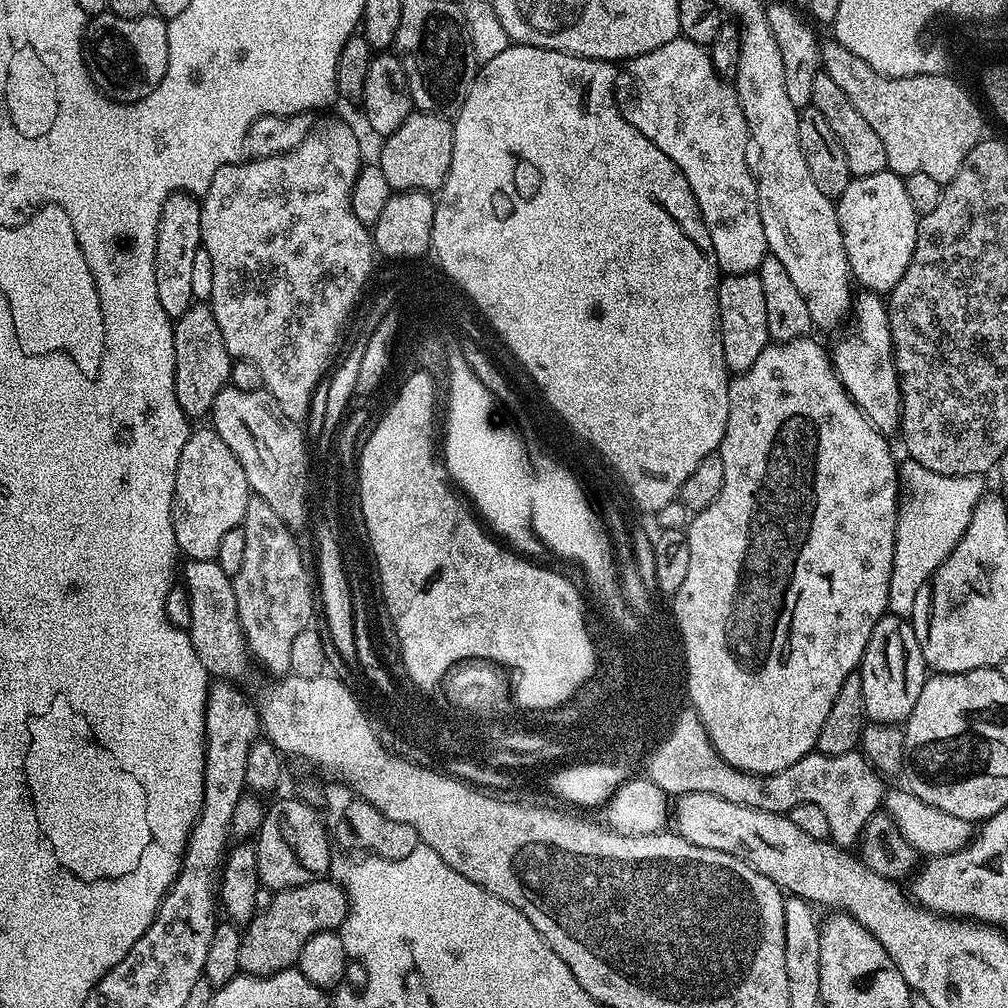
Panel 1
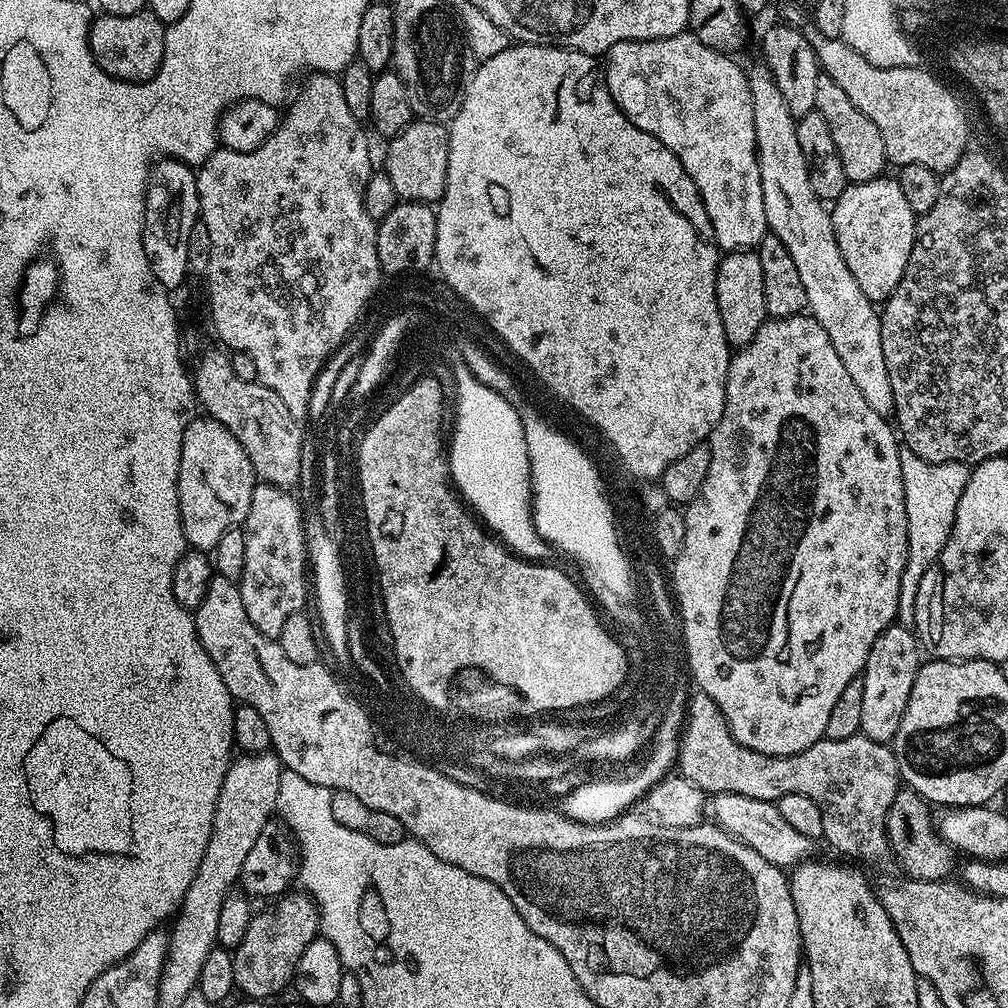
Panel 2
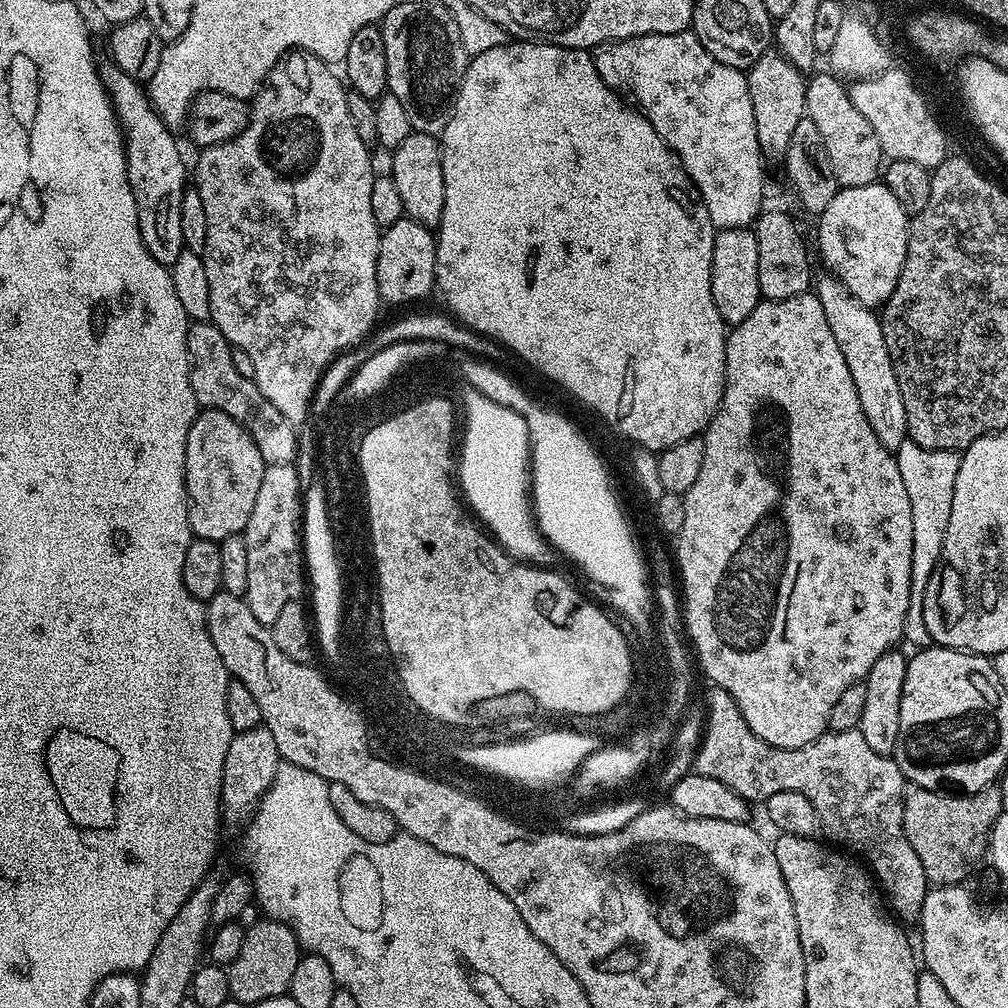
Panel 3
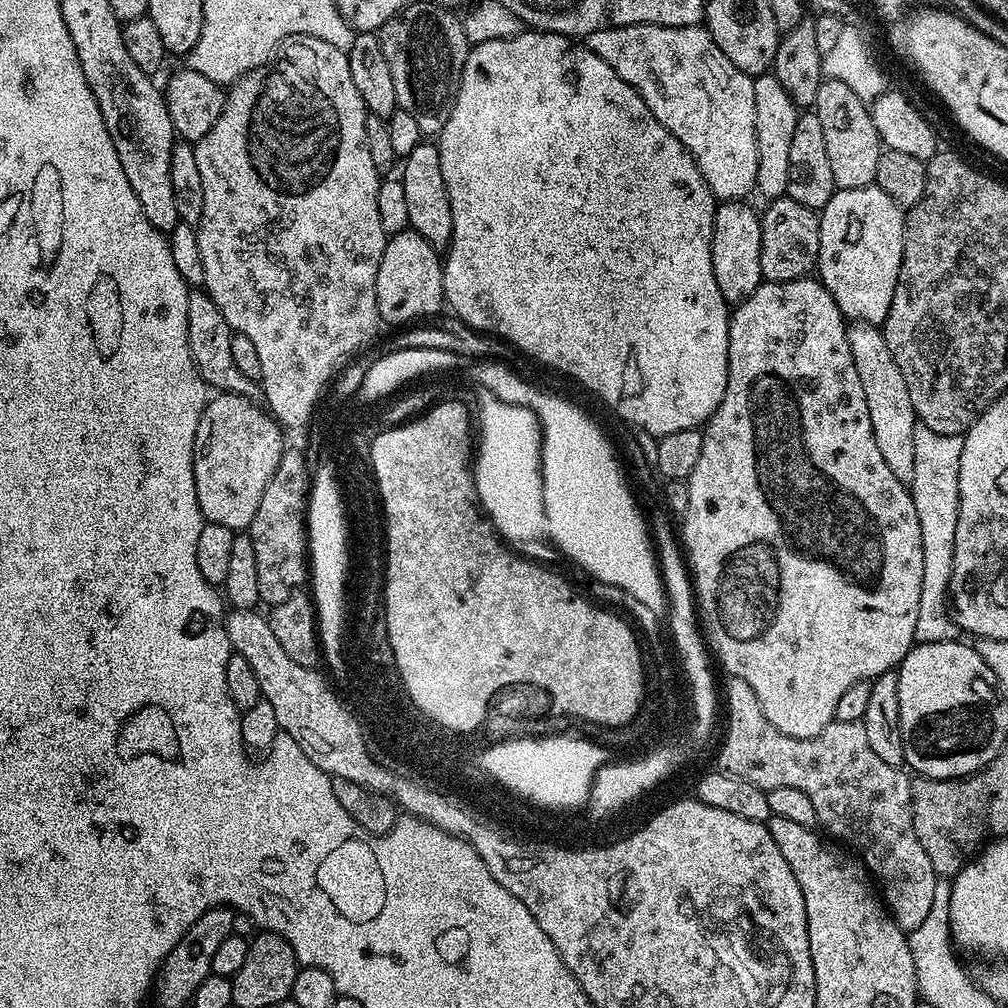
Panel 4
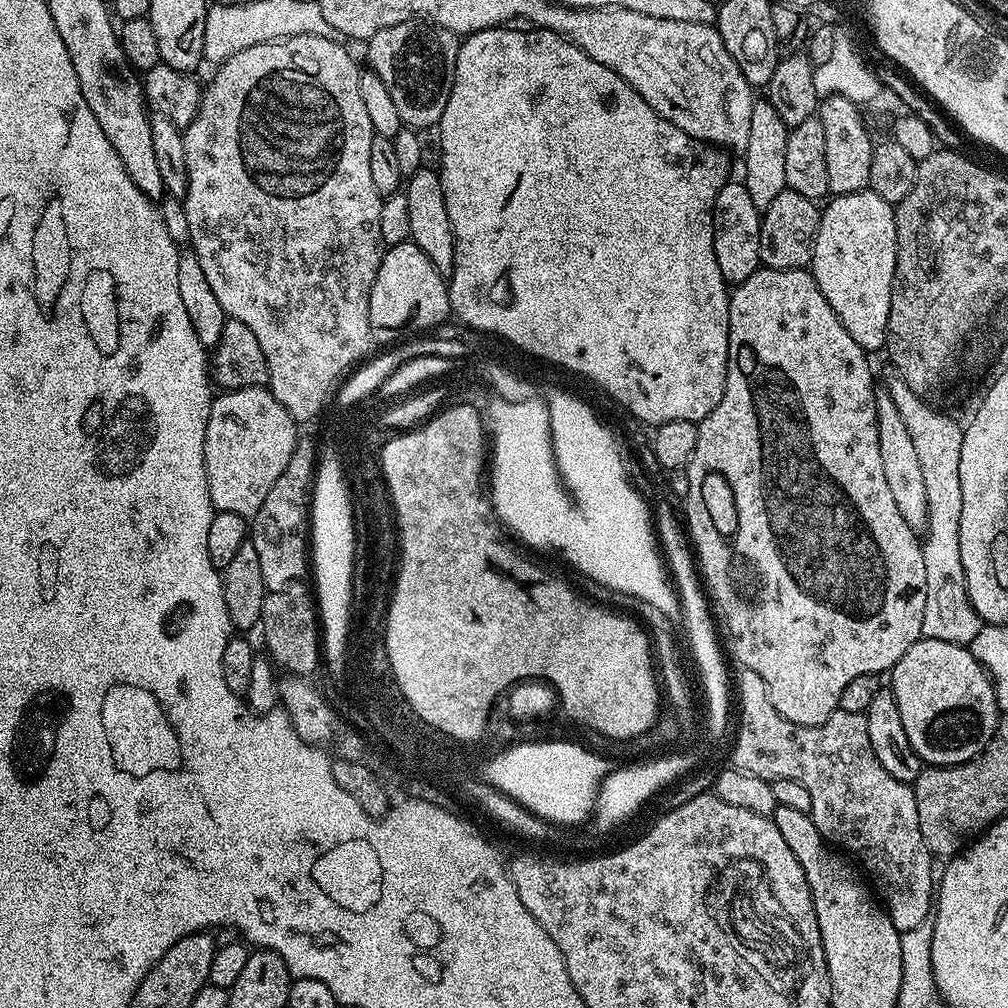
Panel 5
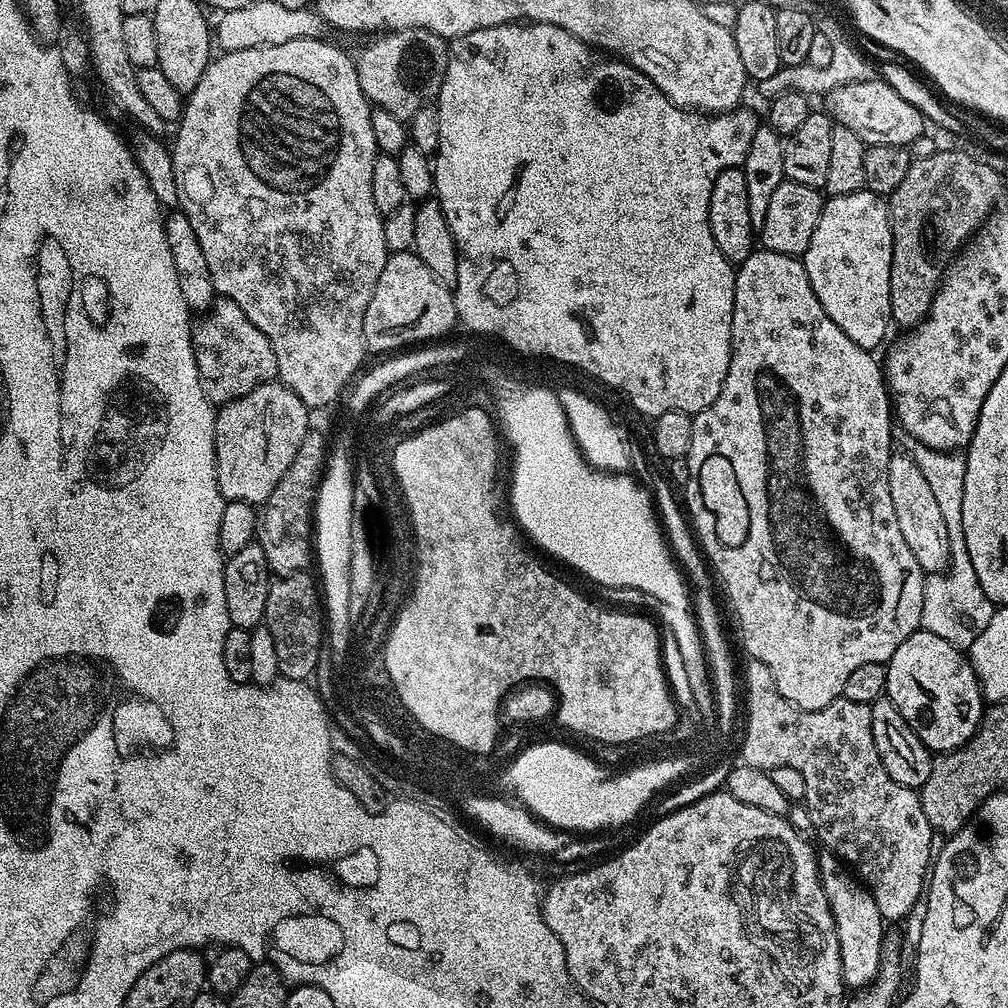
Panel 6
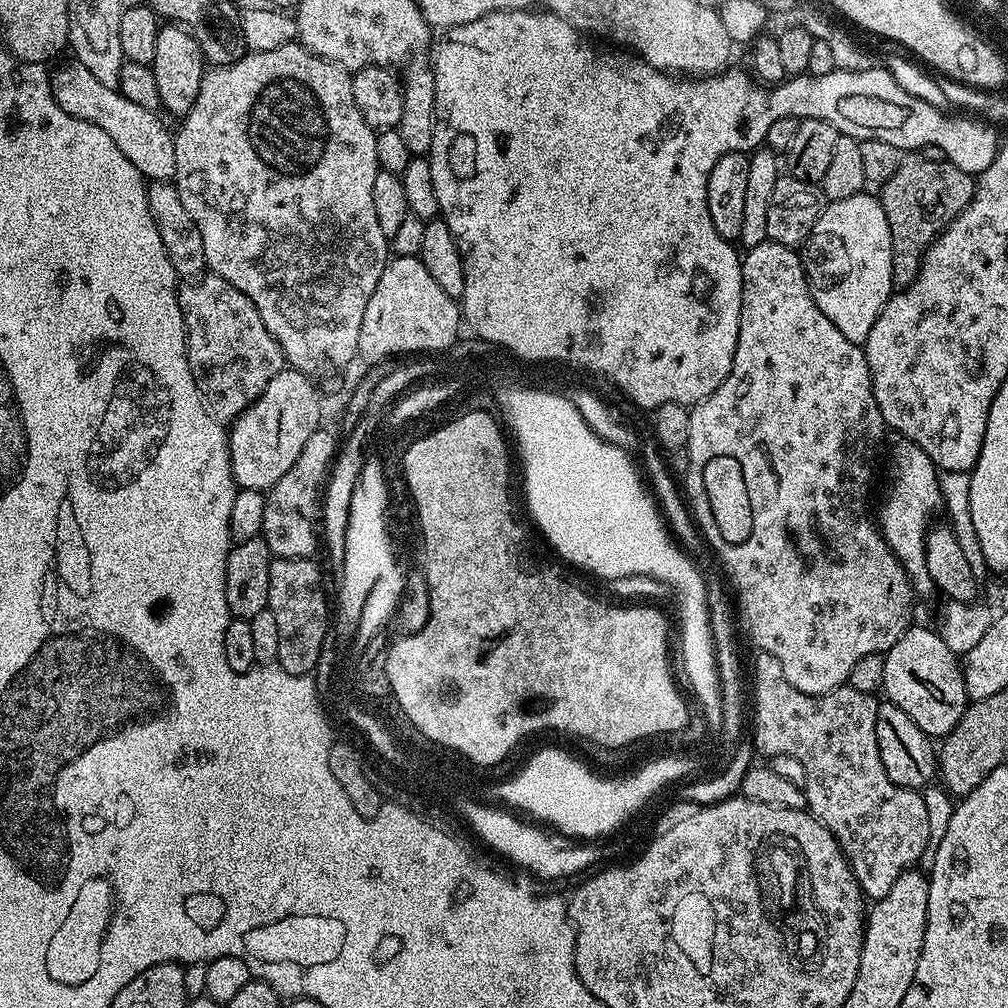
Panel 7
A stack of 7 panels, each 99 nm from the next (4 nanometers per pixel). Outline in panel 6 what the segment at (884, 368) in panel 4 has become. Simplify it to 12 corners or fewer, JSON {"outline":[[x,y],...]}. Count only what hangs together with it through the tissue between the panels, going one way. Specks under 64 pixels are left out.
{"outline":[[893,454],[890,498],[926,574],[947,572],[950,538],[918,462]]}

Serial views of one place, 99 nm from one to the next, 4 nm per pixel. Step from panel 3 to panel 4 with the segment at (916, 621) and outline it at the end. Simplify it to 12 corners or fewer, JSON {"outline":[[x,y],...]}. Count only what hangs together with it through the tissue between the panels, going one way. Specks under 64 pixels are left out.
{"outline":[[914,430],[916,644],[957,639],[948,587],[963,436]]}

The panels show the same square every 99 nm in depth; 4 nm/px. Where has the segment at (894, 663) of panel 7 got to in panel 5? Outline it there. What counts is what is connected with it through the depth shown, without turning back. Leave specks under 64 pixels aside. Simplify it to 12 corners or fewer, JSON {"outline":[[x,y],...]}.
{"outline":[[916,640],[890,669],[925,765],[979,756],[1002,709],[965,645]]}

